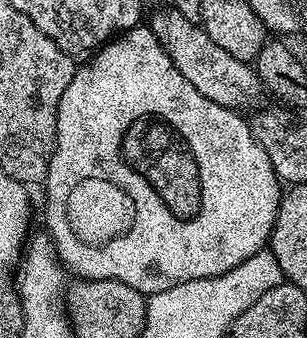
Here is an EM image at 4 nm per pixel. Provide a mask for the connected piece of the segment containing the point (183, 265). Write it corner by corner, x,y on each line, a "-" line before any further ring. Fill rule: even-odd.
138,23
134,29
126,29
124,33
106,41
89,59
82,69
80,66
74,72
71,83
67,83
67,91
63,91
63,99
59,99
57,142
43,182
46,225
44,228
53,239
53,246
57,248
62,266
70,274
77,273
73,275
78,278
90,281
115,279
148,295
167,291
167,287
175,287
191,279
218,277
239,267
239,263
266,248
267,242
273,236
277,212
281,210
283,185
277,180
275,167
271,167
267,151
263,151
263,147
253,137
250,122
244,121
240,112
223,107
219,103
211,103
207,95
199,95
199,91
195,91
195,87
191,87
191,83
187,83
187,79
179,75
179,67
171,63
167,51
161,46
153,30
144,24

